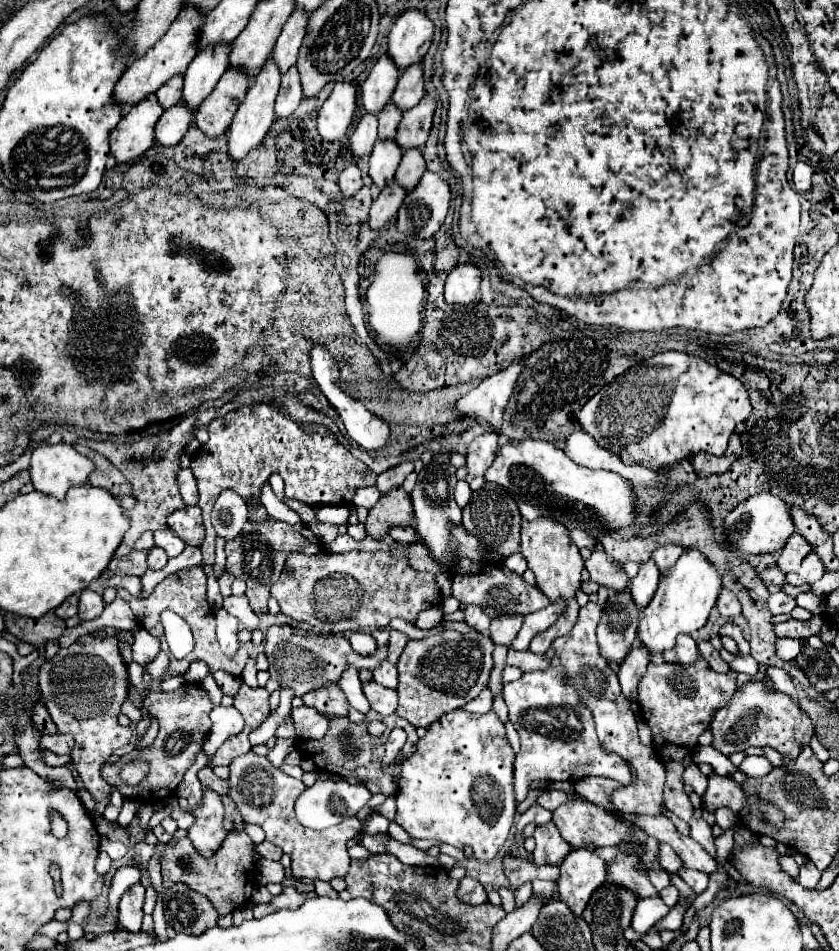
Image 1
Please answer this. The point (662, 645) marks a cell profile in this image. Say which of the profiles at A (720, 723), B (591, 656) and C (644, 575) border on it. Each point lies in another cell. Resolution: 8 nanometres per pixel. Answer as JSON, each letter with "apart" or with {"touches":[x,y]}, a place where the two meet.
{"A":"apart","B":"apart","C":{"touches":[654,592]}}

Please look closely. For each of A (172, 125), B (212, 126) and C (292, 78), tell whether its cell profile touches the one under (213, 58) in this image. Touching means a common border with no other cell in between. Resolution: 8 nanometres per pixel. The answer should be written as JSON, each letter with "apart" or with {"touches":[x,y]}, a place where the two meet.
{"A":{"touches":[188,105]},"B":{"touches":[213,88]},"C":"apart"}

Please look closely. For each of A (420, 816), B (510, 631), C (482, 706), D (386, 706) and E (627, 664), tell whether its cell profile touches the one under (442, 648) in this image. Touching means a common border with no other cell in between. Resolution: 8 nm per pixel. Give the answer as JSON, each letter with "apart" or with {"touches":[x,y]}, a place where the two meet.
{"A":{"touches":[443,714]},"B":{"touches":[491,638]},"C":{"touches":[475,696]},"D":{"touches":[397,701]},"E":"apart"}

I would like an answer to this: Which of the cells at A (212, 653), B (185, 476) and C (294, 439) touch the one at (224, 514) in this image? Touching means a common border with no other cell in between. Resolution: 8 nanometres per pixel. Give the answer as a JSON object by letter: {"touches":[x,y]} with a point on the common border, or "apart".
{"A":"apart","B":"apart","C":{"touches":[216,499]}}

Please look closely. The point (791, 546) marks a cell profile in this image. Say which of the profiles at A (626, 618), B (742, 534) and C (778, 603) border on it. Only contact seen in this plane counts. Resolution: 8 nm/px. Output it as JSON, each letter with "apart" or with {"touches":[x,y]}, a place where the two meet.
{"A":"apart","B":{"touches":[785,542]},"C":"apart"}

